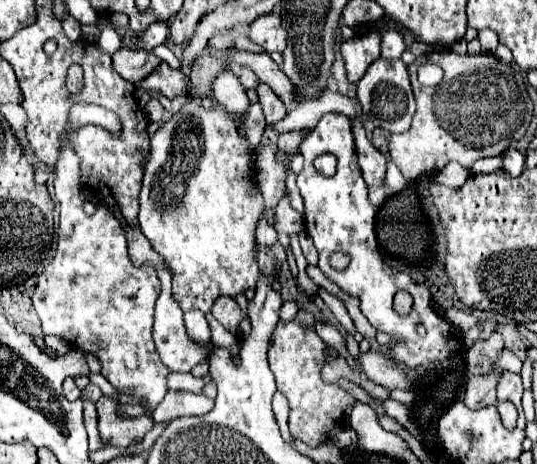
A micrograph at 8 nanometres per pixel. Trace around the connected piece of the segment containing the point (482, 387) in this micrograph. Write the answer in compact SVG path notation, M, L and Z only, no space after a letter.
M490 371L488 375L468 375L466 377L466 391L464 391L464 405L468 409L482 409L496 401L496 383L500 373Z

